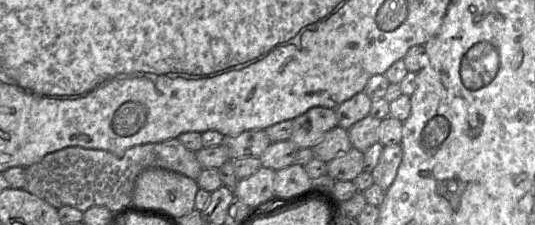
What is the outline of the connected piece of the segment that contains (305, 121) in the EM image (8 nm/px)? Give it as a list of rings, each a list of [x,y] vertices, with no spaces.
[[[314,107],[293,119],[293,131],[289,140],[298,148],[313,148],[335,127],[337,127],[335,109]]]

